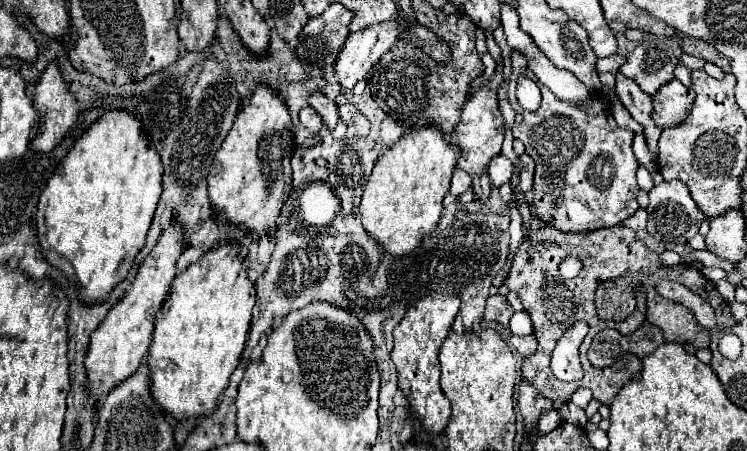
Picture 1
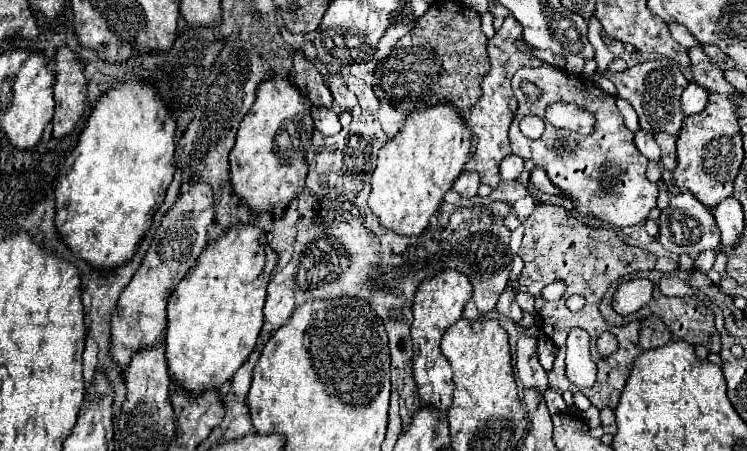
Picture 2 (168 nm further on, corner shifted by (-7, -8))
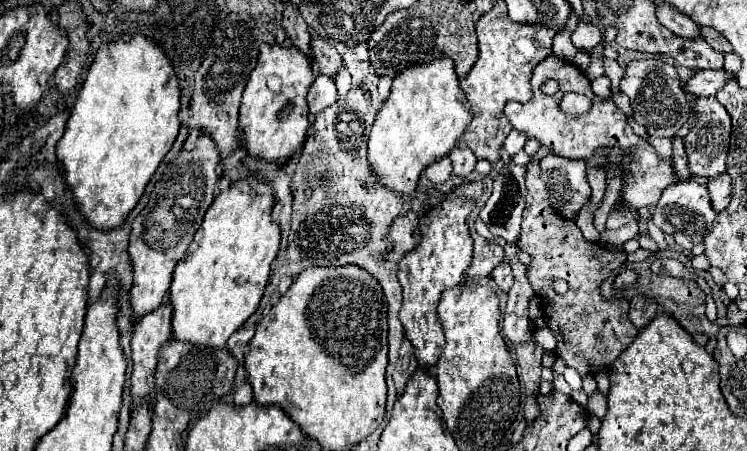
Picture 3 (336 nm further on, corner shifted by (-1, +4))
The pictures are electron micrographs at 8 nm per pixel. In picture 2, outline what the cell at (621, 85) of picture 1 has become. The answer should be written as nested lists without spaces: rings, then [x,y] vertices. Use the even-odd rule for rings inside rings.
[[[660,134],[660,136],[654,136],[660,150],[662,150],[662,162],[664,162],[664,168],[666,170],[674,170],[676,168],[676,138],[674,136],[666,136],[666,134]]]

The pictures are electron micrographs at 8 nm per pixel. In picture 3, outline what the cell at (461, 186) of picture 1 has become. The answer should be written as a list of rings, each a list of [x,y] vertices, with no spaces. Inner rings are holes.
[[[454,148],[448,158],[450,158],[450,162],[452,162],[454,174],[460,176],[460,178],[466,178],[466,176],[474,170],[474,166],[476,166],[476,156],[472,156],[470,150]]]

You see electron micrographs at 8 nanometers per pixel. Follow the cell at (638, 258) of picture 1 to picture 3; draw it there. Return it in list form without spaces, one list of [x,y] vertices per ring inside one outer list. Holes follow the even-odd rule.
[[[532,162],[528,166],[526,188],[526,208],[518,244],[532,256],[532,262],[526,268],[526,276],[532,284],[534,294],[542,300],[548,328],[556,336],[554,354],[562,358],[566,366],[578,370],[580,376],[588,376],[590,370],[592,374],[604,372],[622,354],[622,348],[638,336],[638,330],[630,324],[628,318],[628,300],[604,300],[600,294],[600,284],[604,278],[616,268],[624,266],[628,254],[624,250],[608,250],[598,242],[588,242],[574,218],[564,218],[552,210],[548,190],[540,180],[538,162]],[[558,278],[564,278],[570,284],[570,292],[554,292],[552,282]]]

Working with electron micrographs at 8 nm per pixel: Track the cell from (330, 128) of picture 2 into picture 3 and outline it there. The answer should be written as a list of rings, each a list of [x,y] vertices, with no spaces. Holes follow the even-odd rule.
[[[320,74],[308,90],[310,114],[316,116],[318,112],[322,112],[324,108],[328,108],[332,104],[336,104],[336,84],[332,78]]]

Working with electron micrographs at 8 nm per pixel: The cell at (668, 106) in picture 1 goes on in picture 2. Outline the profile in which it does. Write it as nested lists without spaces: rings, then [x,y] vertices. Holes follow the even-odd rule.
[[[690,82],[688,88],[682,92],[682,112],[686,112],[686,116],[702,112],[708,104],[708,96],[710,92],[704,86]]]

